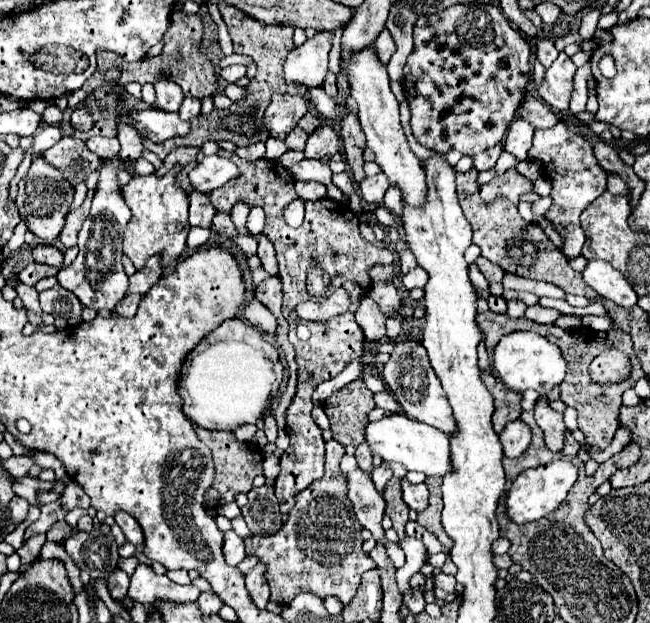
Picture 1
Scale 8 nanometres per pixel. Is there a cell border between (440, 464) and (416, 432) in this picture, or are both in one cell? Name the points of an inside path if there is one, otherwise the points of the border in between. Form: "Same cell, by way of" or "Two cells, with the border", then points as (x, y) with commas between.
Same cell, by way of (421, 452)

